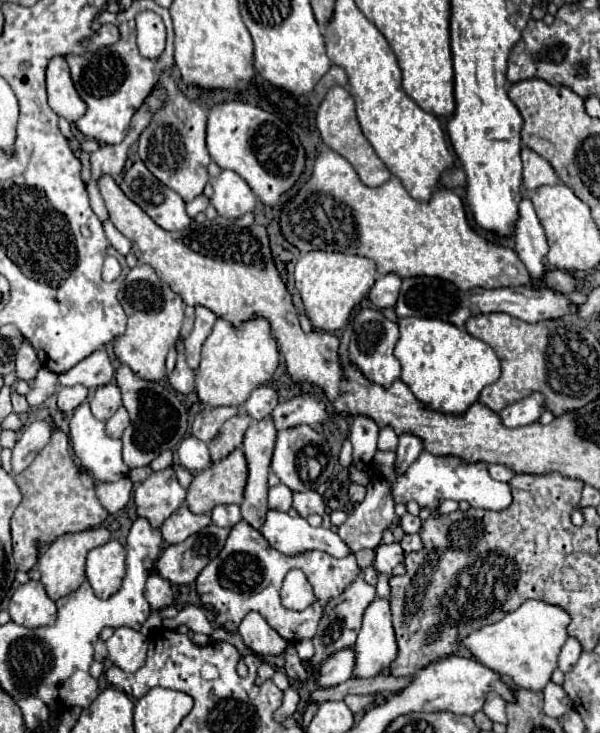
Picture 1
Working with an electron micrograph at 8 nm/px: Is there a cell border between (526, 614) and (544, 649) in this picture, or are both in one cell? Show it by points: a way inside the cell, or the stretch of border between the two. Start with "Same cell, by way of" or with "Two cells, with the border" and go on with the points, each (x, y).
Same cell, by way of (544, 631)

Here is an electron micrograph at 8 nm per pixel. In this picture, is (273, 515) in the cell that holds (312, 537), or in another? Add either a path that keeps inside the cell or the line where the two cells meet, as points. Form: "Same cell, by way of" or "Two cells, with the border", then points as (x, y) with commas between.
Same cell, by way of (313, 534)

